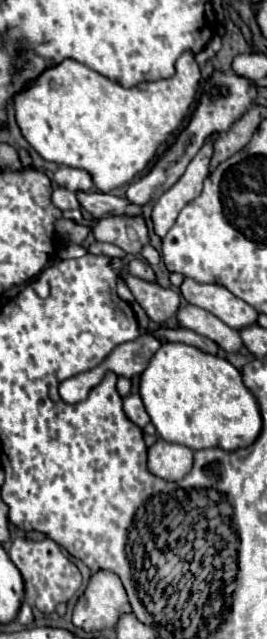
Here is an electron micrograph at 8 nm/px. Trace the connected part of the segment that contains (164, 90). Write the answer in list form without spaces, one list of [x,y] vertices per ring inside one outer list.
[[[184,52],[176,60],[176,74],[172,78],[140,82],[132,88],[124,88],[122,84],[86,68],[76,60],[64,60],[52,68],[46,68],[36,80],[28,82],[20,92],[16,92],[16,122],[22,130],[22,136],[44,160],[88,170],[96,188],[102,192],[110,192],[132,182],[150,164],[156,148],[182,126],[184,116],[194,102],[198,80],[200,68],[192,52]]]

